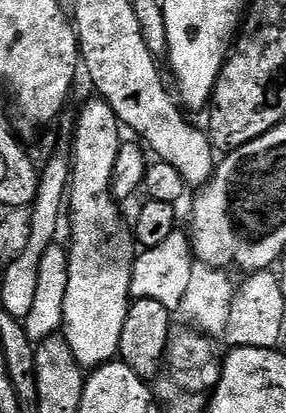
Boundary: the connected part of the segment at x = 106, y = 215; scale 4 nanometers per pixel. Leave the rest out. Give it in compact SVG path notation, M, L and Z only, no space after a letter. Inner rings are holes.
M92 98L81 108L77 116L77 129L74 130L71 159L73 162L73 179L69 182L67 197L67 232L73 235L73 245L68 245L69 277L67 278L67 298L63 302L63 322L60 335L67 338L67 346L71 346L71 354L81 363L82 369L92 370L103 367L119 356L119 338L123 338L123 322L127 322L127 314L131 297L131 274L133 264L139 255L139 245L135 239L134 229L121 217L122 205L113 199L111 185L115 162L119 158L119 150L123 143L123 125L117 119L115 110L106 100Z

